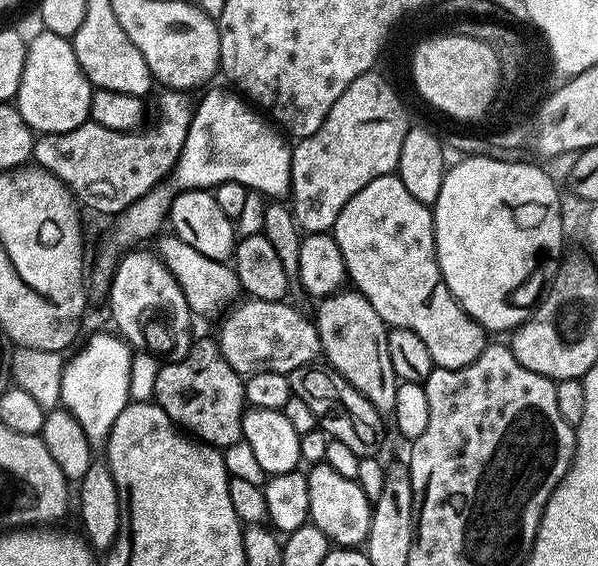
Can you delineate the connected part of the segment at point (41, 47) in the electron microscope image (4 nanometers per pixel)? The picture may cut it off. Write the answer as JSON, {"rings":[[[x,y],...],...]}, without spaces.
{"rings":[[[46,29],[40,32],[27,43],[17,106],[32,132],[48,135],[65,133],[88,122],[93,88],[77,61],[72,40]]]}

